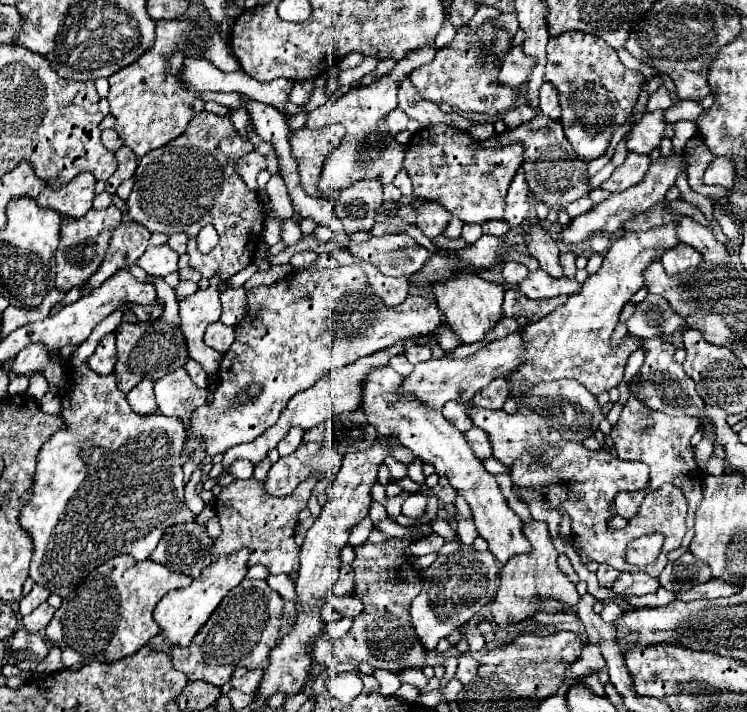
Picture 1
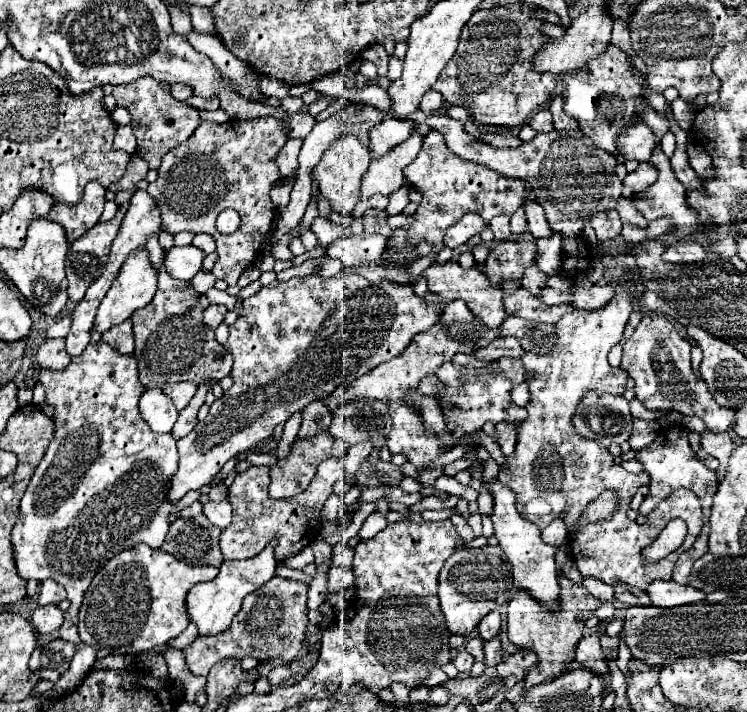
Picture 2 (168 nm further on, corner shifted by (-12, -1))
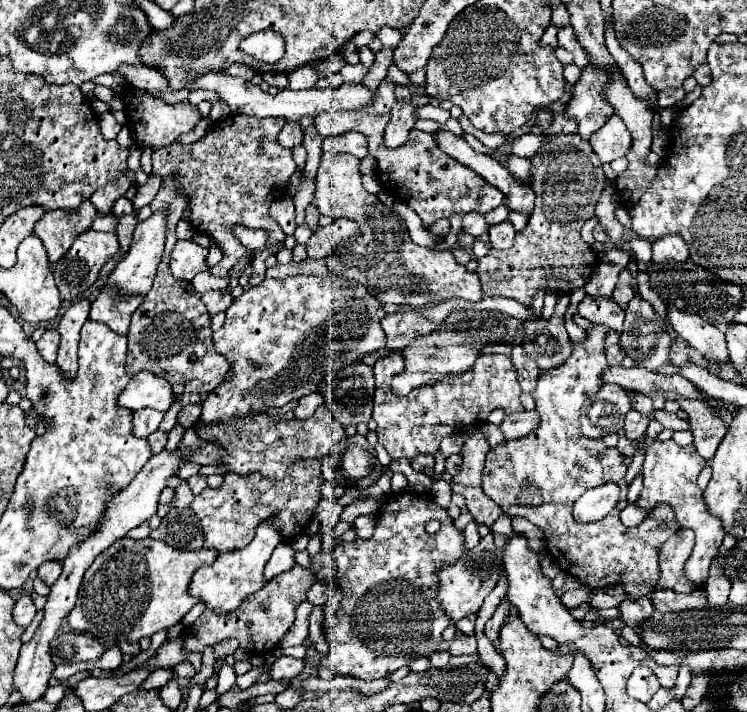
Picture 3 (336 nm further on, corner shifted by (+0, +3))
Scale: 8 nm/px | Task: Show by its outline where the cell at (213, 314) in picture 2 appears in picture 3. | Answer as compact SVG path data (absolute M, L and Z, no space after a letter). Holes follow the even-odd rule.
M206 291L202 295L202 301L210 315L216 315L218 311L226 311L232 305L230 293L222 293L222 291Z

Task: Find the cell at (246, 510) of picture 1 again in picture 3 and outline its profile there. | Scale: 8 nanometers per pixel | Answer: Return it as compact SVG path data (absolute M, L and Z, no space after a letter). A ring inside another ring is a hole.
M306 459L306 463L298 463L296 467L292 467L292 471L288 471L288 479L280 483L268 483L268 479L264 479L260 473L226 473L224 485L220 489L208 487L192 501L192 511L202 523L204 547L218 553L244 549L254 539L256 527L266 519L272 521L272 525L276 527L276 531L280 531L286 543L292 541L312 521L314 509L322 499L322 483L324 477L320 459Z

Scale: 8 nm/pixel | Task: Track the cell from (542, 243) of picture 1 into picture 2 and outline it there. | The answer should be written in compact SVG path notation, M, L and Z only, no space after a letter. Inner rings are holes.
M526 195L522 207L524 207L524 211L526 211L528 231L530 231L534 237L550 237L552 231L550 231L550 227L548 227L548 221L546 221L544 209L542 209L540 203L536 201L536 197Z

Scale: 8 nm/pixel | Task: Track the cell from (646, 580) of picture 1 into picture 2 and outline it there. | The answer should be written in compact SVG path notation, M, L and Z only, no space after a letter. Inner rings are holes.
M654 581L646 591L656 607L678 607L706 599L704 591L690 585L680 585L676 581Z

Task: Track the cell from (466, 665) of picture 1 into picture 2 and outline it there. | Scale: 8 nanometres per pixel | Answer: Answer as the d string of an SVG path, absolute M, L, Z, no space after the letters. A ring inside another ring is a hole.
M500 635L494 637L494 639L490 639L490 641L486 641L486 645L484 645L486 665L498 665L498 663L502 663L502 653L504 653L504 649L502 649L502 643L500 643Z

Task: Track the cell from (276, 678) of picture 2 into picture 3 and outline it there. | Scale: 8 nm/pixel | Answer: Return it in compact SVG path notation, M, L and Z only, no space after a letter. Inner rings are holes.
M278 657L274 661L274 665L270 667L270 677L272 679L294 679L304 667L302 659L294 659L294 657Z

